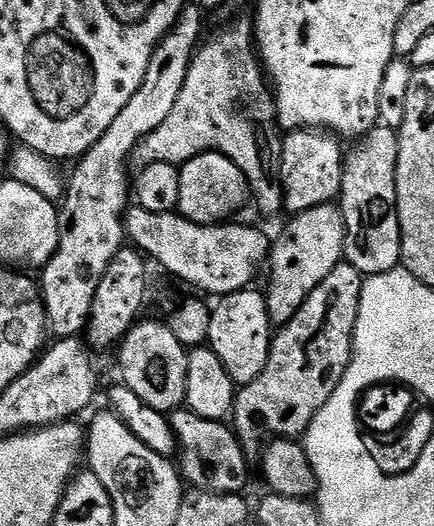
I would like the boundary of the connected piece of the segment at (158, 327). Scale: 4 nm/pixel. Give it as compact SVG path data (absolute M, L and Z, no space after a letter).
M140 319L132 324L130 330L127 331L127 335L123 337L117 348L118 352L119 368L123 371L122 383L127 384L129 390L133 390L133 394L137 394L137 398L141 398L141 402L145 402L145 406L153 406L153 410L168 414L174 412L176 408L184 407L187 398L185 378L187 377L188 349L184 348L181 342L177 342L170 323L163 321L162 324L159 320Z

